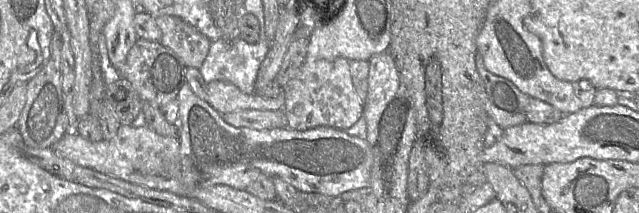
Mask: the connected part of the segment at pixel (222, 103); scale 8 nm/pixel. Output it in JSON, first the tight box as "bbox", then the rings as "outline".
{"bbox":[206,81,284,115],"outline":[[[226,81],[207,83],[206,102],[222,115],[246,109],[282,110],[284,105],[282,94],[275,98],[264,98],[257,93],[246,94]]]}

